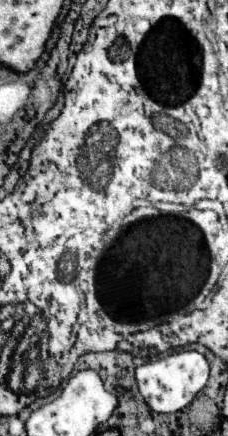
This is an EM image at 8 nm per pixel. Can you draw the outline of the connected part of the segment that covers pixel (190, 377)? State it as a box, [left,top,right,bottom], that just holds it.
[135,350,209,414]

